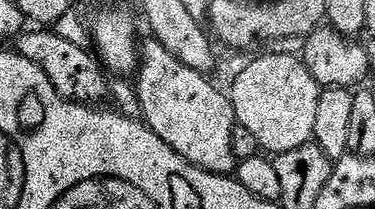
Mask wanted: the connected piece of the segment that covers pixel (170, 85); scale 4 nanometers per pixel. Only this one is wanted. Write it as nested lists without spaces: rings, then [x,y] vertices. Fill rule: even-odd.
[[[149,39],[147,41],[146,45],[144,42],[140,46],[139,68],[135,74],[137,101],[141,104],[142,114],[140,113],[140,116],[145,124],[151,131],[155,131],[155,135],[159,135],[159,139],[163,139],[163,143],[167,143],[167,147],[171,147],[176,153],[183,155],[183,159],[187,159],[187,163],[208,173],[232,174],[239,164],[235,151],[231,151],[231,135],[234,127],[238,124],[232,100],[226,94],[224,97],[209,82],[210,78],[206,74],[184,66],[157,40]]]

